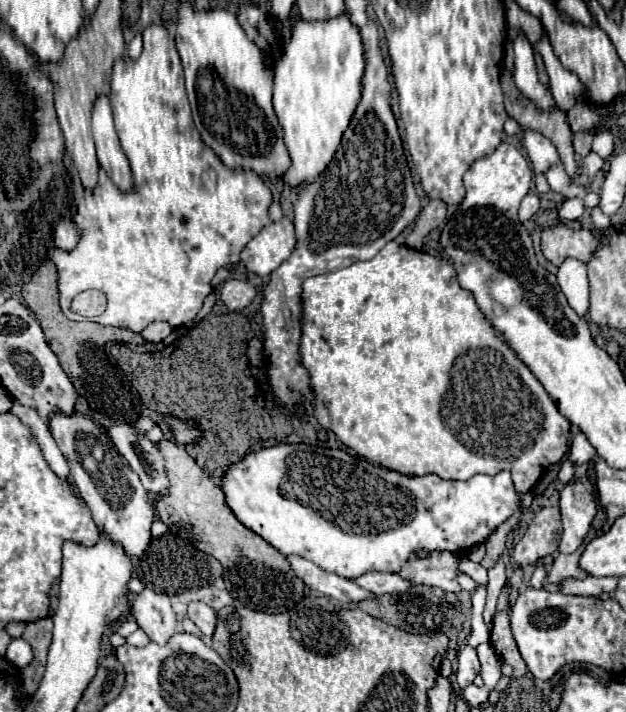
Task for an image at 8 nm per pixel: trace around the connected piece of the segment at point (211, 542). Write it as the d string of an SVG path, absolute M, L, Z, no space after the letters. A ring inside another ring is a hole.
M161 440L157 448L165 458L165 472L169 478L169 492L155 502L159 518L171 530L189 538L201 552L211 554L221 562L223 578L231 582L231 594L237 602L261 612L285 612L293 608L299 598L303 598L305 584L293 574L293 570L289 570L285 556L237 522L233 512L225 506L225 496L221 494L219 484L197 466L183 446Z

